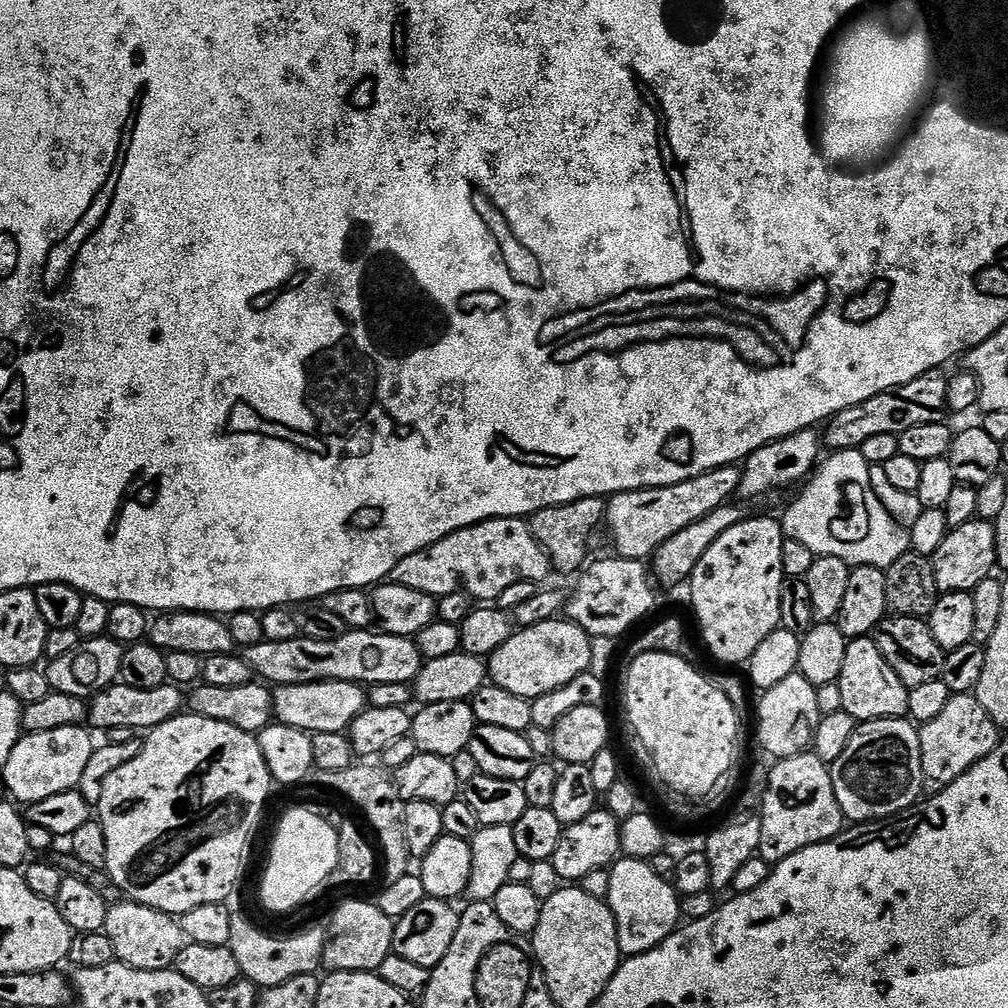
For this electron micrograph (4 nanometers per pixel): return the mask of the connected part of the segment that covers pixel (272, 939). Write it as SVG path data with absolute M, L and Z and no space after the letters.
M239 914L233 915L230 922L230 942L234 958L238 958L241 977L254 982L263 990L273 988L295 976L310 976L321 967L324 958L326 932L321 928L308 928L305 932L296 932L293 936L271 936Z

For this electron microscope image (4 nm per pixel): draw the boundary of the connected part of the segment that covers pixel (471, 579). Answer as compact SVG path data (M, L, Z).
M495 516L493 520L483 520L458 530L434 542L434 546L418 550L418 554L402 558L402 562L394 566L390 580L398 586L410 586L410 590L422 590L422 594L437 598L465 592L476 602L496 602L502 590L510 590L510 586L523 580L539 585L552 571L546 550L534 538L527 519Z

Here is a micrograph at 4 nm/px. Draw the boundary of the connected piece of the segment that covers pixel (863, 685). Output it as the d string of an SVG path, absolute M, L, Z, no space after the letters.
M859 636L857 640L849 640L838 683L842 690L844 712L858 722L895 720L908 716L908 688L902 678L894 674L890 662L882 658L882 650L878 650L876 641L871 636Z

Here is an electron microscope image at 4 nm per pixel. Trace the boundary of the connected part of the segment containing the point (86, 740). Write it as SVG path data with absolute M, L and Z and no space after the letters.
M62 726L58 730L21 735L14 750L10 750L10 758L2 765L4 784L13 796L9 797L17 805L31 806L46 802L46 798L54 798L56 794L79 789L82 770L86 770L86 762L90 762L94 751L91 734L84 726Z

